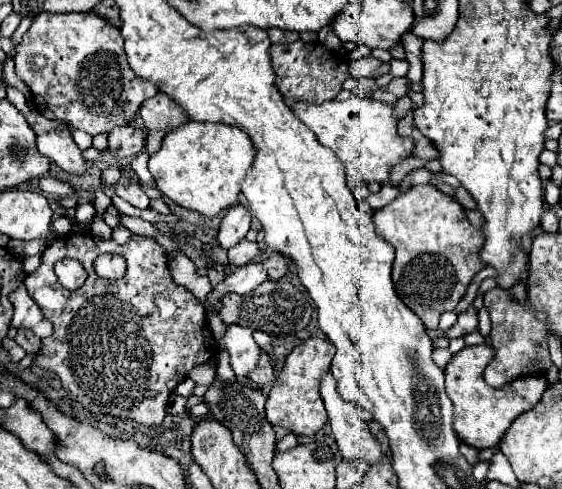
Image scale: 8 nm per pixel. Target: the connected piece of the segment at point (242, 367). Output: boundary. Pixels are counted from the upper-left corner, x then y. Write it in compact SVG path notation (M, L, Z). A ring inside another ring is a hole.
M230 324L218 346L230 354L230 366L236 376L246 376L258 362L260 346L252 338L252 330L240 324Z

